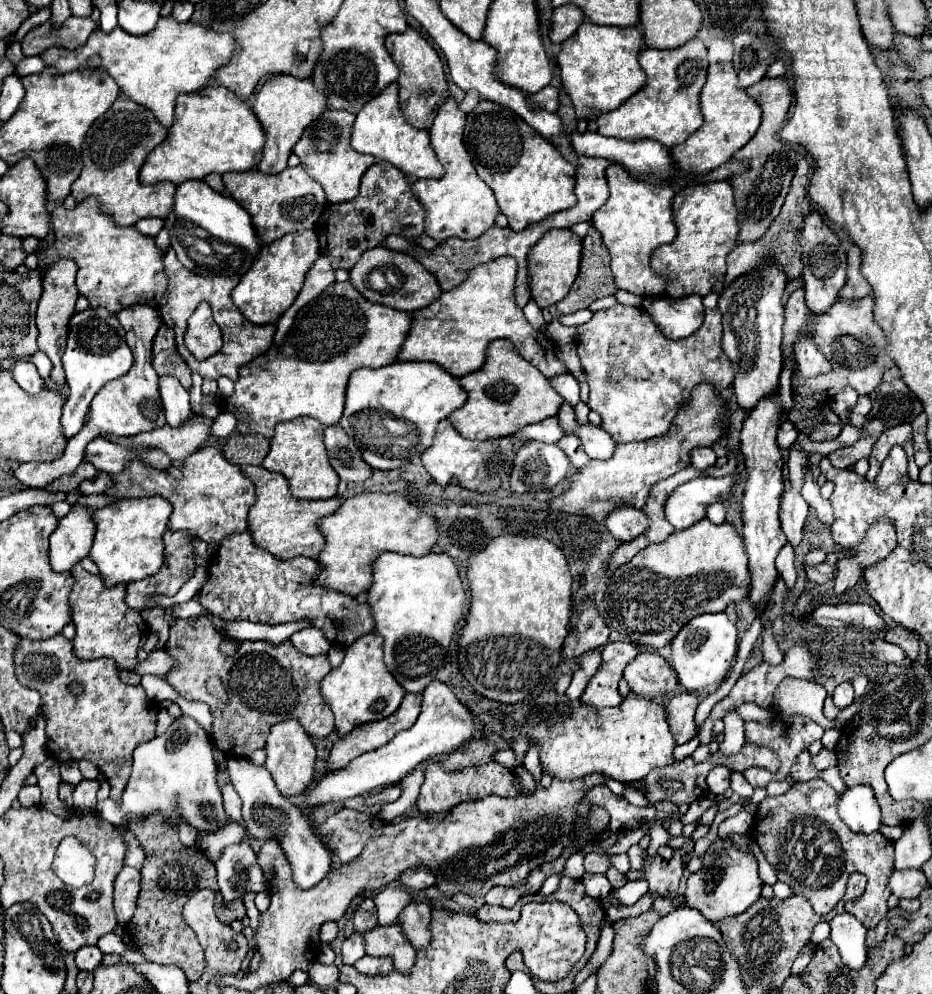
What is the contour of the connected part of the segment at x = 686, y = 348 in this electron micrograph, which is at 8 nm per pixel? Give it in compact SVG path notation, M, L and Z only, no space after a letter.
M616 304L608 310L594 312L590 322L578 326L576 330L578 330L576 350L590 386L588 406L590 410L600 414L602 418L600 426L612 436L616 444L648 440L648 438L666 434L670 428L670 422L674 420L678 412L678 404L686 402L686 398L690 396L690 390L696 384L706 382L714 386L728 386L734 380L732 364L720 346L720 338L722 338L720 310L706 310L702 326L690 338L684 338L684 340L664 338L646 312L640 312L638 308L632 308L632 306L622 306L622 304Z

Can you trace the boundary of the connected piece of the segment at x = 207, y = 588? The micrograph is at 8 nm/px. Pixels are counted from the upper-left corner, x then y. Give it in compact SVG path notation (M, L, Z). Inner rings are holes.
M248 532L230 534L208 566L208 578L200 590L200 604L224 622L250 620L274 626L310 618L316 628L324 630L324 636L332 644L340 646L350 646L362 634L372 632L370 608L356 602L352 596L314 586L312 578L316 572L318 562L312 558L296 556L292 560L280 560L256 548Z

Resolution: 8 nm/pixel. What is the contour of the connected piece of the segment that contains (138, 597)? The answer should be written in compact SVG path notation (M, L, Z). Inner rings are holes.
M164 532L164 564L158 574L148 576L146 580L138 580L126 586L126 602L134 610L142 610L146 600L158 594L174 596L184 582L194 574L194 556L190 540L194 535L188 532Z

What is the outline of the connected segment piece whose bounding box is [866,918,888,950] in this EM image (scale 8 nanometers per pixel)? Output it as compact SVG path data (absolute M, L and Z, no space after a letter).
M884 918L876 928L868 930L868 934L866 934L866 946L868 946L868 950L874 948L876 944L880 944L886 938L886 922L888 922L888 918Z

